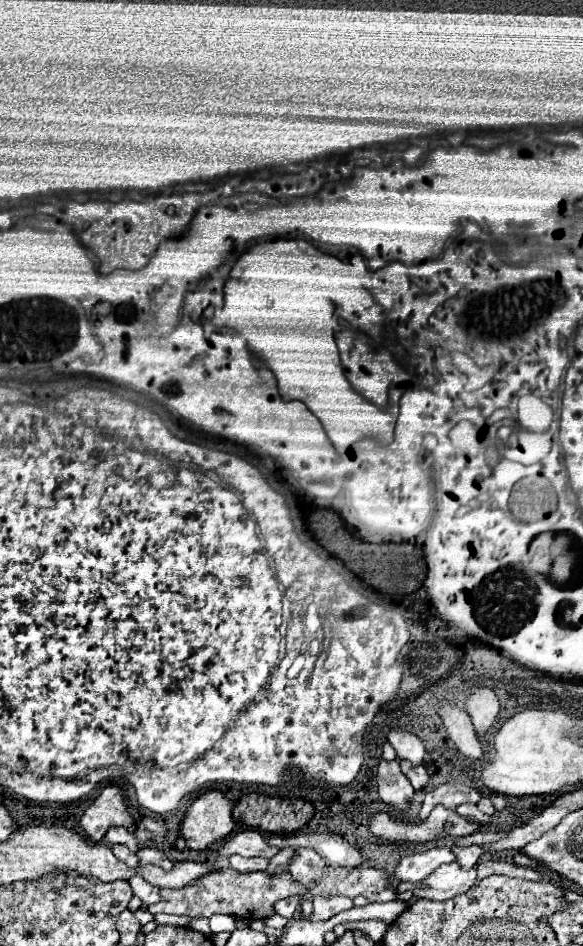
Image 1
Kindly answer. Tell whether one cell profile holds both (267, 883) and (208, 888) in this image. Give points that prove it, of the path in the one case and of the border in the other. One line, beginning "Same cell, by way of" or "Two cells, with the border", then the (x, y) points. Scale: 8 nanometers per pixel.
Same cell, by way of (233, 886), (214, 889)

